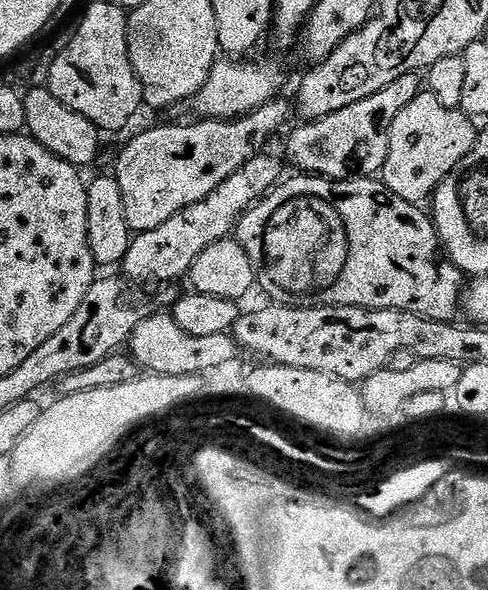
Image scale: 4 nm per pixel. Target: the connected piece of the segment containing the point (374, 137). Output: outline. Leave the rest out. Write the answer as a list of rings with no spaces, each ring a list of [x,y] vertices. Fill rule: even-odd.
[[[416,73],[404,74],[399,80],[391,80],[387,88],[347,108],[339,108],[339,112],[331,112],[331,116],[306,121],[301,124],[305,126],[299,127],[289,138],[290,160],[306,175],[334,180],[373,176],[384,171],[391,144],[391,124],[395,124],[395,116],[399,116],[422,90],[422,79]]]

